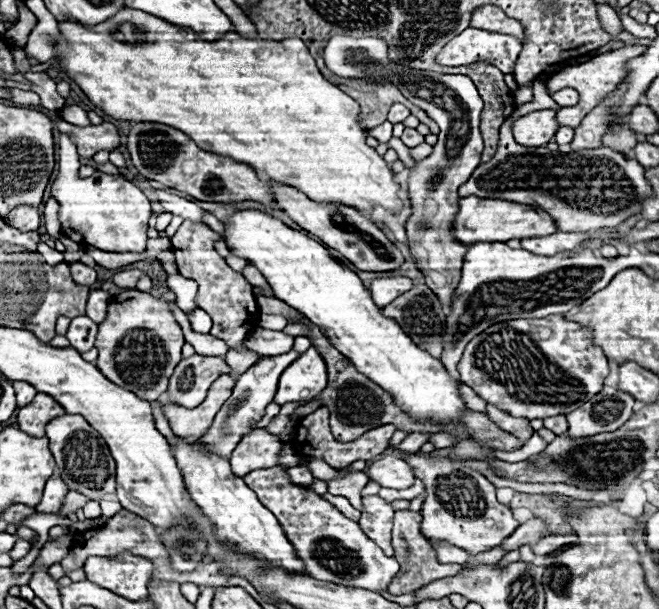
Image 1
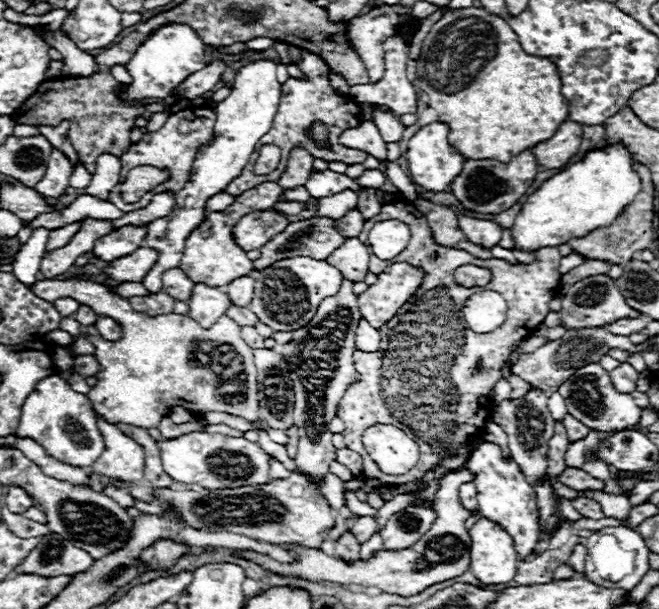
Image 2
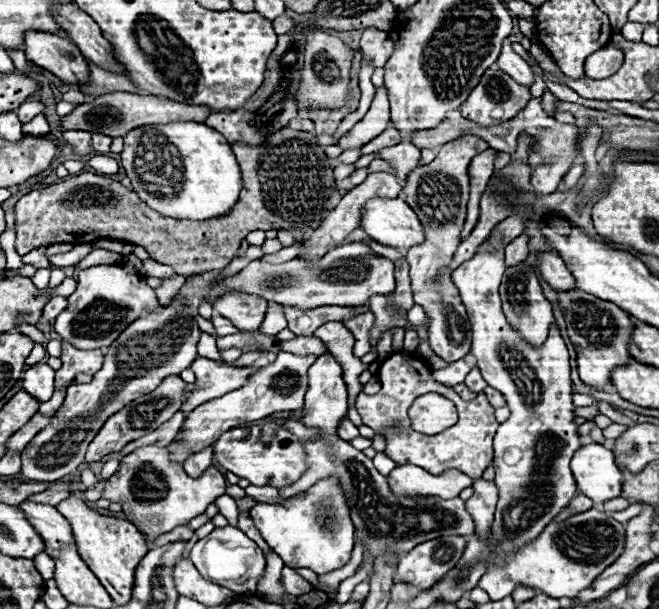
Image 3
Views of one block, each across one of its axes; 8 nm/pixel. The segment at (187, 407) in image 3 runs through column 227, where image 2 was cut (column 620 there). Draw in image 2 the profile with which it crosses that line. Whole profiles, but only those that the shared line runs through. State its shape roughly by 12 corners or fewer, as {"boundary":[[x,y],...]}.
{"boundary":[[628,362],[612,370],[616,390],[636,390],[638,372]]}

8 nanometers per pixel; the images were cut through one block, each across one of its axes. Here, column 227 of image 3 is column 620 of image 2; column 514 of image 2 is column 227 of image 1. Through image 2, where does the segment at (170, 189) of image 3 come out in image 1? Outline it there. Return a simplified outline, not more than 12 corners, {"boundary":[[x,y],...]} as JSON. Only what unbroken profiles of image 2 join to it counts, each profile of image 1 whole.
{"boundary":[[260,210],[228,248],[414,420],[460,382],[322,244]]}

